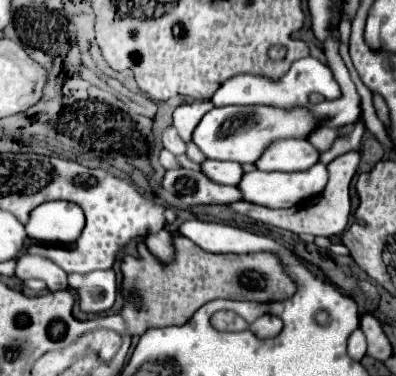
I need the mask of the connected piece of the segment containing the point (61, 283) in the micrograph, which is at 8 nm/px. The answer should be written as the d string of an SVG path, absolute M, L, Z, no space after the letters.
M22 253L18 257L18 267L16 267L16 277L26 281L26 279L32 279L32 277L38 277L46 283L46 287L50 291L58 291L58 289L64 289L68 287L66 285L66 273L50 259L42 257L42 255L30 255L30 253Z

